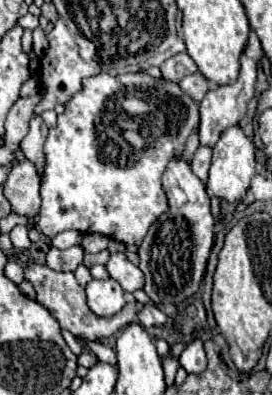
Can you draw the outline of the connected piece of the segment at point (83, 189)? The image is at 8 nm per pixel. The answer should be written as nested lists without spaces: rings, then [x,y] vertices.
[[[99,73],[97,77],[91,77],[87,81],[83,81],[83,91],[79,91],[67,105],[65,105],[65,113],[59,115],[59,123],[57,127],[49,129],[49,137],[45,141],[45,157],[47,157],[47,165],[45,165],[45,175],[43,175],[43,185],[41,185],[41,211],[39,211],[39,221],[37,221],[37,229],[41,233],[45,233],[49,239],[53,239],[57,233],[67,231],[67,229],[75,229],[79,233],[99,233],[105,235],[109,239],[121,241],[121,243],[133,243],[133,245],[141,245],[149,225],[167,211],[167,197],[165,191],[161,187],[161,175],[169,163],[169,159],[173,155],[179,155],[187,137],[193,133],[193,129],[197,129],[199,125],[199,105],[185,95],[177,83],[173,81],[165,81],[165,79],[153,79],[147,73],[127,73],[127,75],[117,75],[111,77],[107,73]]]

